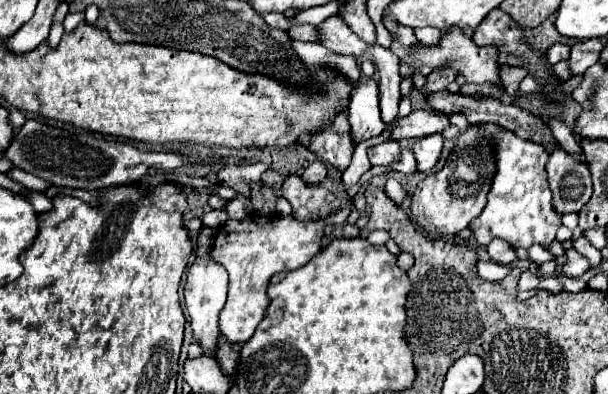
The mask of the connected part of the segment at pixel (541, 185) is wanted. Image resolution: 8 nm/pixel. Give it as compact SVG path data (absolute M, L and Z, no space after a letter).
M481 124L479 134L493 140L497 174L493 178L487 206L469 224L469 230L473 232L477 244L487 246L493 238L501 238L513 248L531 248L533 244L541 244L545 250L549 250L555 240L555 232L561 226L561 214L557 214L553 208L553 198L547 182L547 150L531 140L521 140L497 124Z

